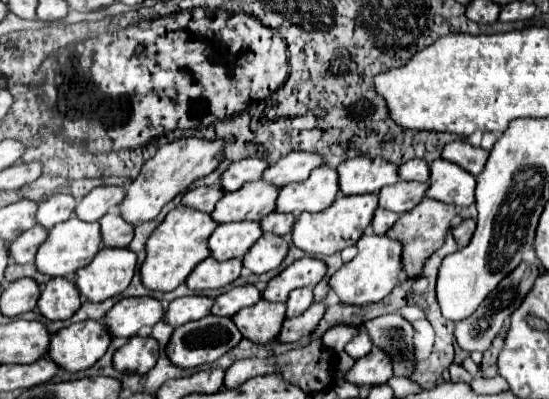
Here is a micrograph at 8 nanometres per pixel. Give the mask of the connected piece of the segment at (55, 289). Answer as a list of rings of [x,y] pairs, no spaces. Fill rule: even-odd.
[[[52,278],[38,300],[38,308],[42,316],[48,320],[66,320],[72,318],[74,312],[82,306],[82,298],[68,278]]]

